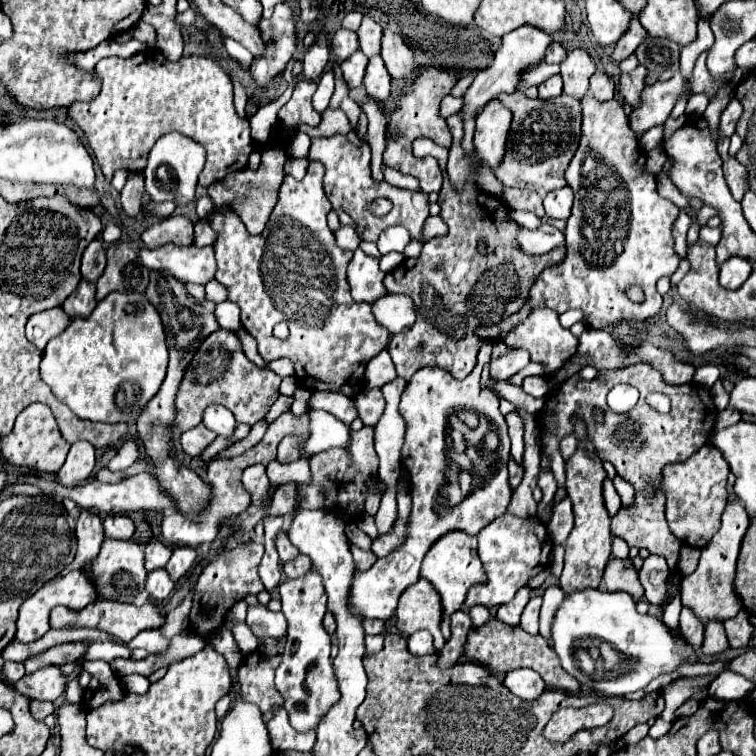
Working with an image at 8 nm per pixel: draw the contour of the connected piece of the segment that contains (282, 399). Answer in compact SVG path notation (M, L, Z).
M280 395L277 401L270 407L267 415L264 419L267 420L267 422L270 424L273 422L281 413L284 413L285 411L289 410L291 407L291 404L293 402L293 397L287 397Z

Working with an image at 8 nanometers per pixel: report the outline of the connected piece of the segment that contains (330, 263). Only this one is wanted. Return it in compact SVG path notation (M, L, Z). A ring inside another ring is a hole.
M309 163L303 181L295 181L291 175L283 181L279 191L279 201L271 219L261 235L251 235L237 215L231 211L213 213L209 219L213 231L217 233L215 257L217 257L217 281L227 287L229 301L241 309L241 325L259 343L261 357L269 363L273 359L287 357L295 363L295 381L299 387L309 391L341 391L353 375L363 373L369 359L379 355L389 341L389 333L375 321L371 307L357 305L351 297L347 283L347 265L353 251L345 251L335 243L331 229L327 227L327 213L331 203L323 191L323 165ZM285 321L289 327L287 339L275 339L273 327Z

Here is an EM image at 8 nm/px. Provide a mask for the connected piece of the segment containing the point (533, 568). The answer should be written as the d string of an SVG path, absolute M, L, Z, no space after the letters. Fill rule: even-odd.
M501 515L493 519L479 531L479 559L487 573L487 583L479 587L471 587L463 609L469 611L475 605L485 605L487 609L509 603L515 593L527 583L527 579L535 577L547 567L549 555L553 551L553 541L545 531L545 525L539 519L521 519L515 515Z

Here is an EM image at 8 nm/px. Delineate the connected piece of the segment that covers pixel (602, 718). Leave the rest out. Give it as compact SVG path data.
M593 703L585 708L565 707L551 717L543 735L555 743L564 743L577 731L604 726L613 715L614 710L607 703Z

